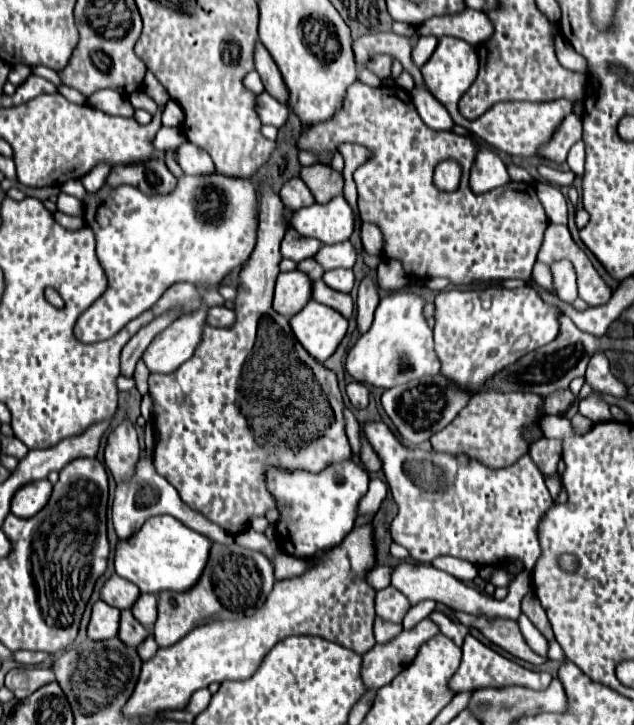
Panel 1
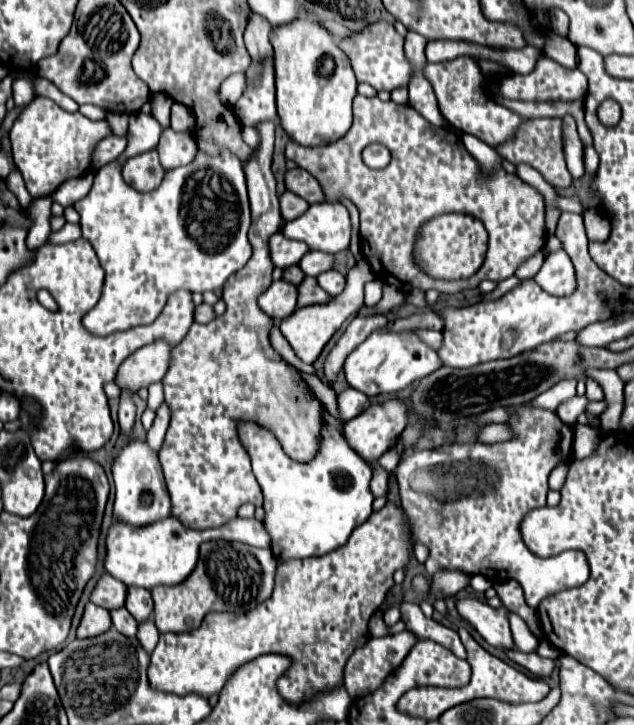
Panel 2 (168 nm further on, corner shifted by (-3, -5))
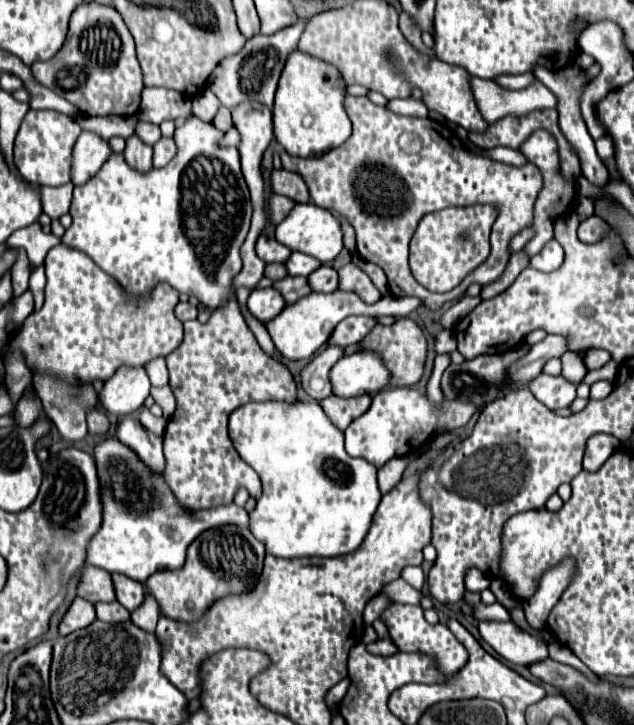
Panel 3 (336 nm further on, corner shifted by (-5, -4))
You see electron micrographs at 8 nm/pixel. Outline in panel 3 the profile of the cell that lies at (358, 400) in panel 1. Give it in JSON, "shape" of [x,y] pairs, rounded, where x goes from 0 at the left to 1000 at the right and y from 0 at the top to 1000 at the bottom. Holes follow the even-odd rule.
{"shape":[[[528,545],[516,548],[506,553],[506,561],[513,567],[513,572],[522,578],[522,583],[528,583],[528,589],[535,589],[538,594],[544,594],[557,578],[563,578],[566,572],[573,572],[585,559],[585,548],[573,545],[573,548],[554,548],[554,550],[535,550]]]}

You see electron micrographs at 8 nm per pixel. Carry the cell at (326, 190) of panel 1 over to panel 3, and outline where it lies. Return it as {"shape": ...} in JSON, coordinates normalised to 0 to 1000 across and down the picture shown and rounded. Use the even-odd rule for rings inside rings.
{"shape":[[[434,233],[427,239],[427,261],[431,261],[431,266],[450,269],[450,272],[462,274],[465,280],[487,277],[487,263],[484,263],[481,250],[468,239],[459,239],[450,233],[440,233],[440,236]]]}

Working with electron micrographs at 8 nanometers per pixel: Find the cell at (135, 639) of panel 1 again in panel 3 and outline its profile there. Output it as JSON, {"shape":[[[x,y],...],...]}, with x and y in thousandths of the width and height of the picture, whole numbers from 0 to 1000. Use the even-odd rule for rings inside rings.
{"shape":[[[185,829],[150,832],[150,843],[153,843],[153,854],[172,857],[172,859],[188,859],[188,857],[203,854],[203,843],[197,837],[191,837],[191,832],[185,832]]]}

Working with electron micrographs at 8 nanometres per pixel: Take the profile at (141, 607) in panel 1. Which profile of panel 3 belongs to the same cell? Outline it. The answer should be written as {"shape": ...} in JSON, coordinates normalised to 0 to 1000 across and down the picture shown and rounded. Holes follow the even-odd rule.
{"shape":[[[175,793],[178,810],[181,810],[181,823],[185,829],[200,840],[213,843],[226,832],[226,807],[213,804],[210,799],[200,799],[197,793]]]}

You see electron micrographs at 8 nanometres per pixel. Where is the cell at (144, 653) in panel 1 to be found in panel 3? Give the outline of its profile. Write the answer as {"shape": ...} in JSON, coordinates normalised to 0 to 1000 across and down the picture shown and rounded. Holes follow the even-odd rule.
{"shape":[[[229,815],[229,821],[232,821],[232,826],[222,832],[222,837],[216,837],[207,846],[207,857],[213,862],[219,862],[222,868],[241,873],[244,862],[248,862],[248,854],[254,851],[254,843],[251,843],[251,832],[244,832],[244,826],[238,826],[235,815]]]}

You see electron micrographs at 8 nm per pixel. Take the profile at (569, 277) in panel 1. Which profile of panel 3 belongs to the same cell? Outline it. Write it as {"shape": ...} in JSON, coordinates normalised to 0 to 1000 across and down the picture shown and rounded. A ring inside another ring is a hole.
{"shape":[[[869,330],[869,332],[860,335],[860,341],[844,354],[838,354],[838,363],[834,366],[841,371],[850,371],[850,374],[866,377],[866,374],[882,371],[885,363],[888,363],[888,341],[882,338],[879,330]]]}

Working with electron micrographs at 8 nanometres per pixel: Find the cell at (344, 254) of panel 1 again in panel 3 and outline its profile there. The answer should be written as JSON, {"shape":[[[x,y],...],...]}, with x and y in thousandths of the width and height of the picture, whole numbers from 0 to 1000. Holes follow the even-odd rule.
{"shape":[[[459,349],[456,357],[450,360],[450,368],[453,368],[456,379],[478,379],[478,382],[494,377],[503,366],[506,366],[503,360],[497,360],[494,354],[487,354],[481,349]]]}

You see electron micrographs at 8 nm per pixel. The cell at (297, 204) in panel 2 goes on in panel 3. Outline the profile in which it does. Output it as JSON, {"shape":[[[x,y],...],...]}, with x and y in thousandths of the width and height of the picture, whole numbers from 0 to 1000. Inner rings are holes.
{"shape":[[[424,269],[421,274],[421,297],[424,297],[424,305],[431,310],[443,308],[450,302],[450,297],[456,297],[456,291],[462,288],[462,277],[453,274],[453,272],[443,272],[443,269]]]}

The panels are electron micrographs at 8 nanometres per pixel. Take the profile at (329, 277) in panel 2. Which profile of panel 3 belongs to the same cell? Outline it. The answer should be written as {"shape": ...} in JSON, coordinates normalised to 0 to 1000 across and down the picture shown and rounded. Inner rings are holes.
{"shape":[[[506,366],[506,368],[497,371],[484,385],[487,385],[491,401],[506,401],[506,404],[522,404],[522,401],[528,401],[532,393],[535,393],[532,374],[528,374],[522,366]]]}

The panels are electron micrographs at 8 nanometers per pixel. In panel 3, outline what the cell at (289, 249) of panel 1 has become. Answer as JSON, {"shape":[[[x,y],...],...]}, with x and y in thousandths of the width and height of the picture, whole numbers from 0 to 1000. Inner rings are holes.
{"shape":[[[409,324],[405,335],[402,335],[402,346],[418,363],[446,363],[446,357],[453,357],[459,352],[456,341],[446,341],[443,335],[437,335],[434,330],[427,330],[421,324]]]}

